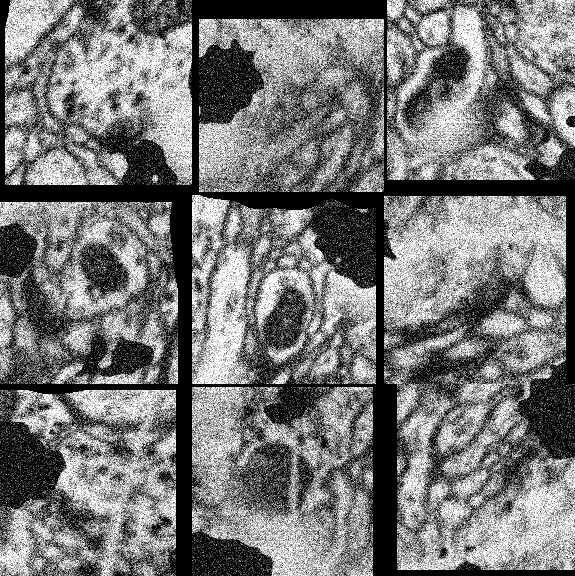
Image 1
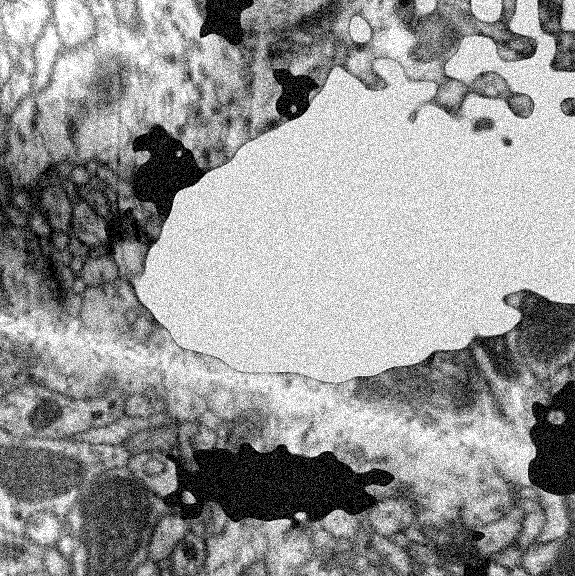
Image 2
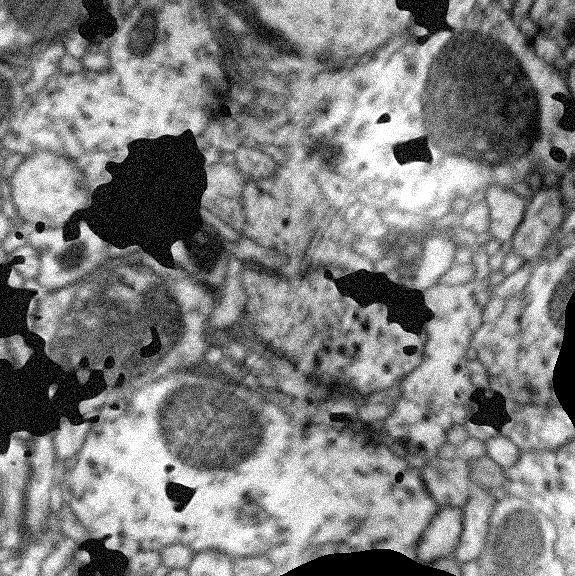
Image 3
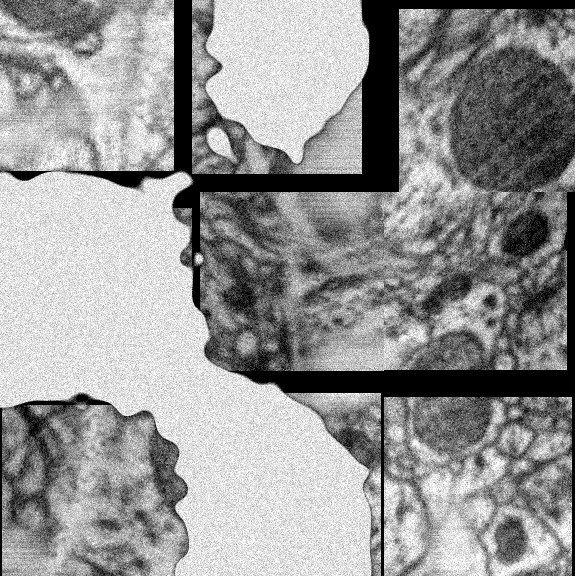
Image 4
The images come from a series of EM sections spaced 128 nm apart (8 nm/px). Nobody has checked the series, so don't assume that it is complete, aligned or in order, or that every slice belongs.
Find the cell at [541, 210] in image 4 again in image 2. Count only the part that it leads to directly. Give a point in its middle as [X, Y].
[56, 206]

